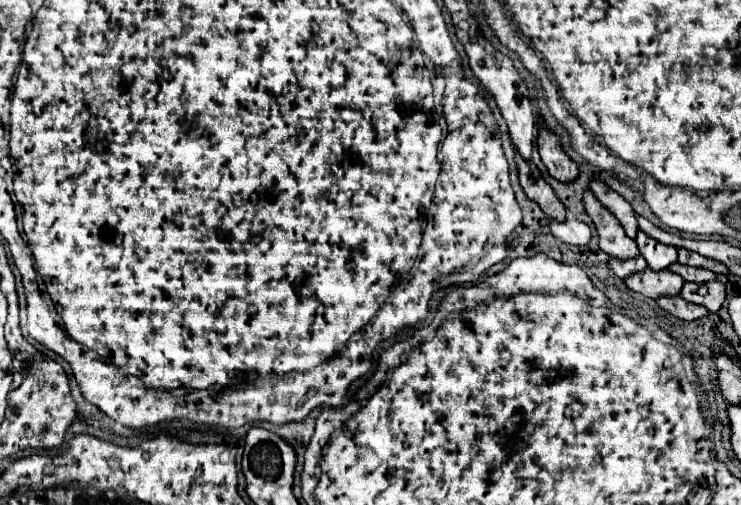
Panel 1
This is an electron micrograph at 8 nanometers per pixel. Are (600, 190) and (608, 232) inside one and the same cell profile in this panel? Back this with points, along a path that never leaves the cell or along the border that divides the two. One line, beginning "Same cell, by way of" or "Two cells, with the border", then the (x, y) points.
Two cells, with the border (590, 190), (597, 198), (597, 201), (619, 220), (628, 238), (635, 240)

